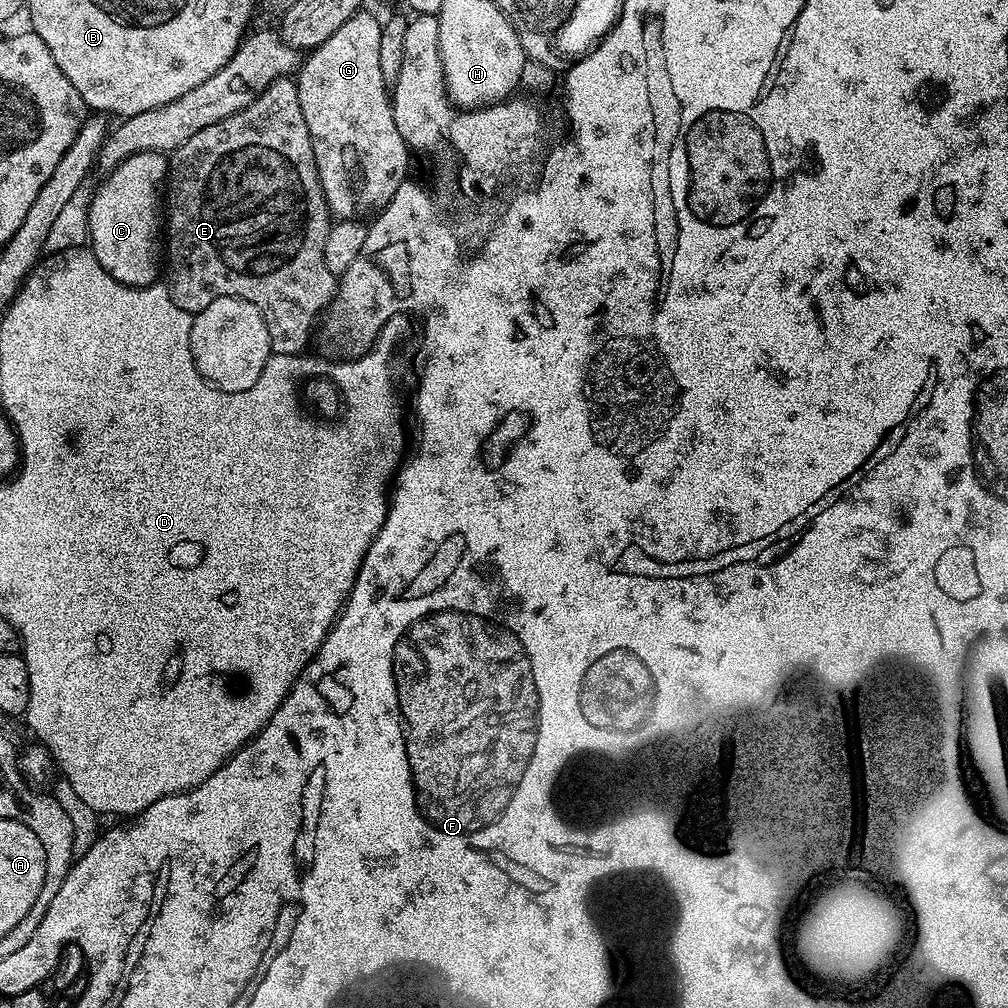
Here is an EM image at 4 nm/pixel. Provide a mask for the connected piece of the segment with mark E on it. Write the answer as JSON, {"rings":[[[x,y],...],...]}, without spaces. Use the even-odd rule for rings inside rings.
{"rings":[[[285,78],[276,80],[266,91],[261,92],[250,106],[238,110],[238,114],[230,114],[230,118],[222,118],[222,122],[214,122],[214,126],[206,126],[206,130],[198,130],[190,142],[182,142],[176,151],[171,153],[168,161],[168,179],[166,181],[166,287],[174,302],[182,310],[193,314],[202,311],[216,298],[237,296],[252,302],[261,311],[269,331],[269,342],[272,352],[299,356],[305,351],[308,339],[313,339],[314,325],[321,319],[322,313],[332,303],[338,287],[338,276],[326,266],[324,251],[326,250],[326,234],[330,227],[328,203],[322,194],[322,182],[318,178],[314,150],[310,142],[310,130],[306,126],[306,118],[302,118],[302,102],[298,102],[296,80]]]}

